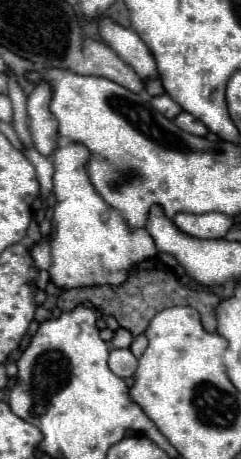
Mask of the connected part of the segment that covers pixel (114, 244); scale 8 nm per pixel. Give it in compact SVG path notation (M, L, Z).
M82 144L60 146L54 156L54 216L50 236L40 238L30 248L32 262L38 270L46 270L50 280L62 288L86 288L86 286L122 286L130 272L146 258L156 256L156 244L144 228L132 228L118 210L106 204L92 188L84 164L88 150Z

